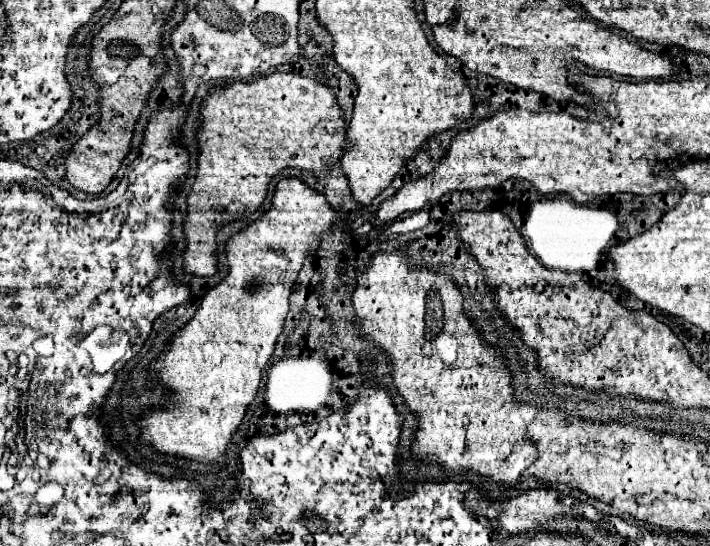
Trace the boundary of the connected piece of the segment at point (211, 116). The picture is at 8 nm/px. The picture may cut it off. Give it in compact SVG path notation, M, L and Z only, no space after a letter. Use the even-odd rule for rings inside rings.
M272 73L254 81L236 81L222 89L210 89L210 97L204 99L200 113L200 155L194 189L188 195L188 245L184 251L184 271L194 275L208 275L208 271L220 271L216 231L232 221L228 219L228 207L240 203L248 207L250 213L260 211L268 195L270 179L286 167L296 167L302 171L330 169L348 149L348 125L344 111L336 101L336 93L330 87L294 73Z

